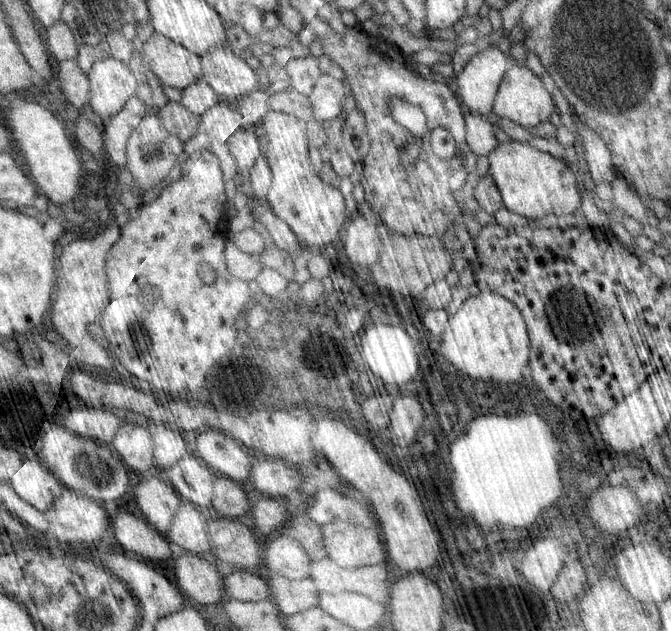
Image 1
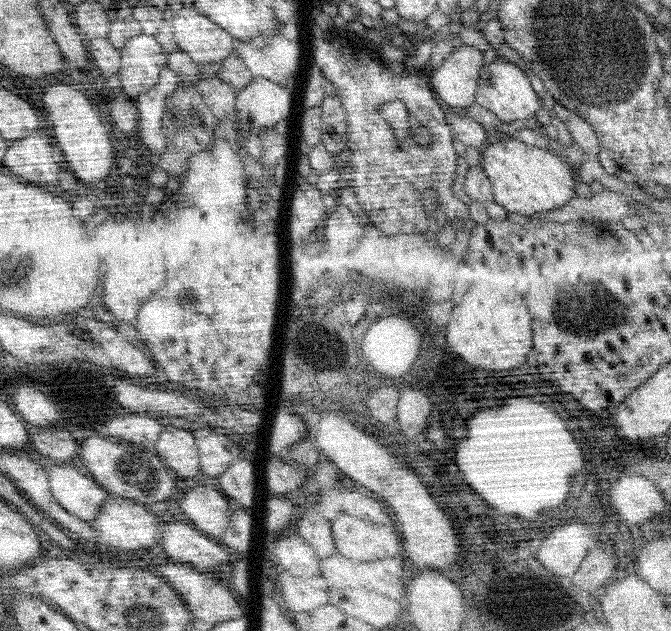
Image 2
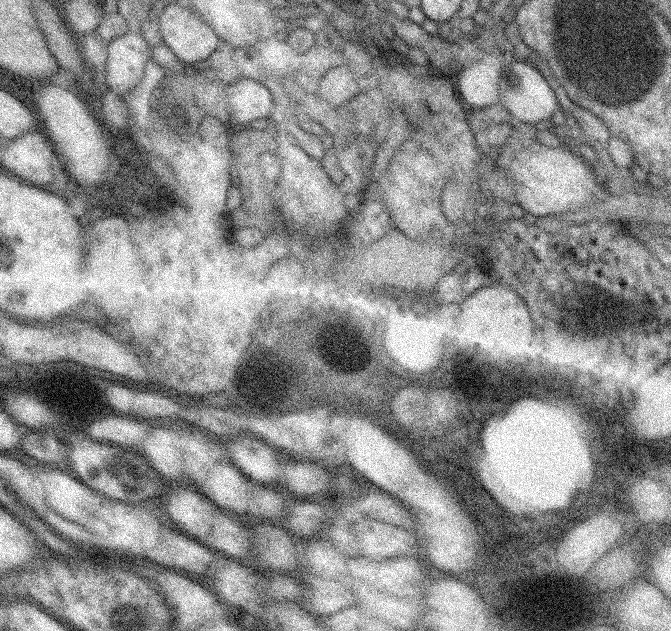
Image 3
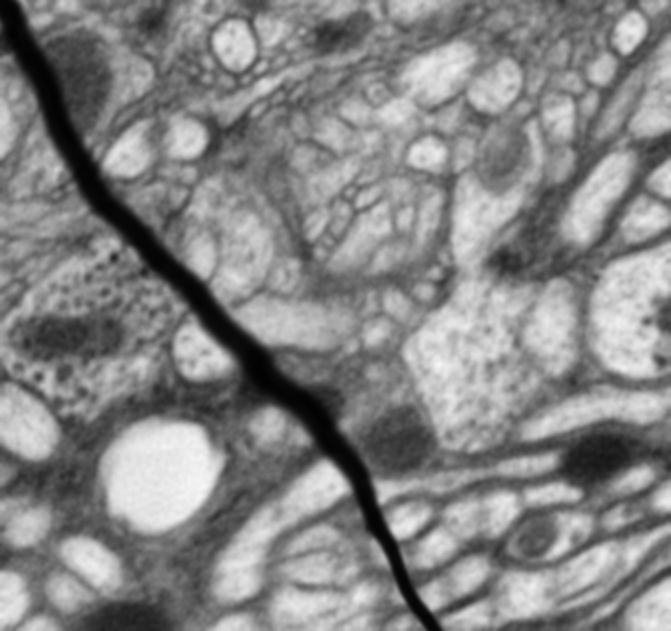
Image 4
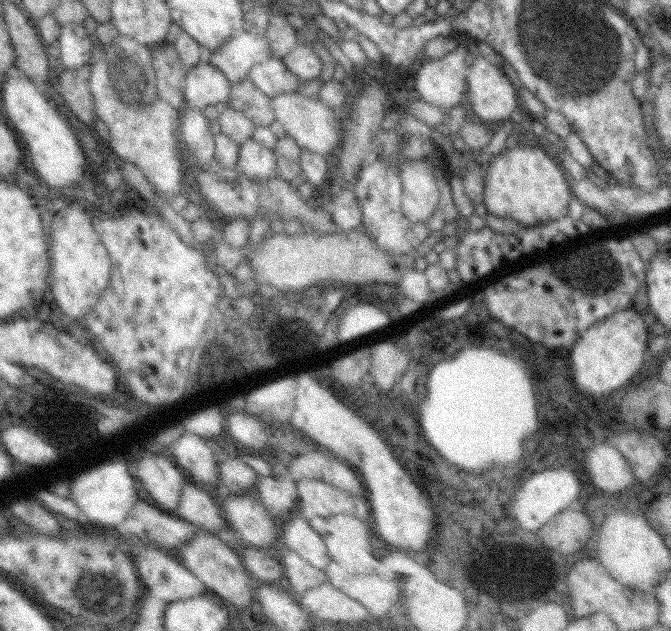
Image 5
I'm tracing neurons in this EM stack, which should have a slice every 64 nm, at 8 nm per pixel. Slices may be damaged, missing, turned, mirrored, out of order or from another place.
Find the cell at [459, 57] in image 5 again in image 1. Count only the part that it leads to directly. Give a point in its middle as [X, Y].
[476, 84]

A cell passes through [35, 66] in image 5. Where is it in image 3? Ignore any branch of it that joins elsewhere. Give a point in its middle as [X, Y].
[66, 53]

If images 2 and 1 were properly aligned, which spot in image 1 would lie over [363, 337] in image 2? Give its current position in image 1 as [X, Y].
[367, 342]

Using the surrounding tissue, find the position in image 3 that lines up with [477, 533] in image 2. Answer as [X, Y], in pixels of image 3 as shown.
[488, 535]

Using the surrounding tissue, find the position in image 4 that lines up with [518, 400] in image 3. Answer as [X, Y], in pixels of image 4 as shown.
[194, 420]

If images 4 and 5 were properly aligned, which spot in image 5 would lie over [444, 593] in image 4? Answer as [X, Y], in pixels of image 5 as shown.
[178, 500]

